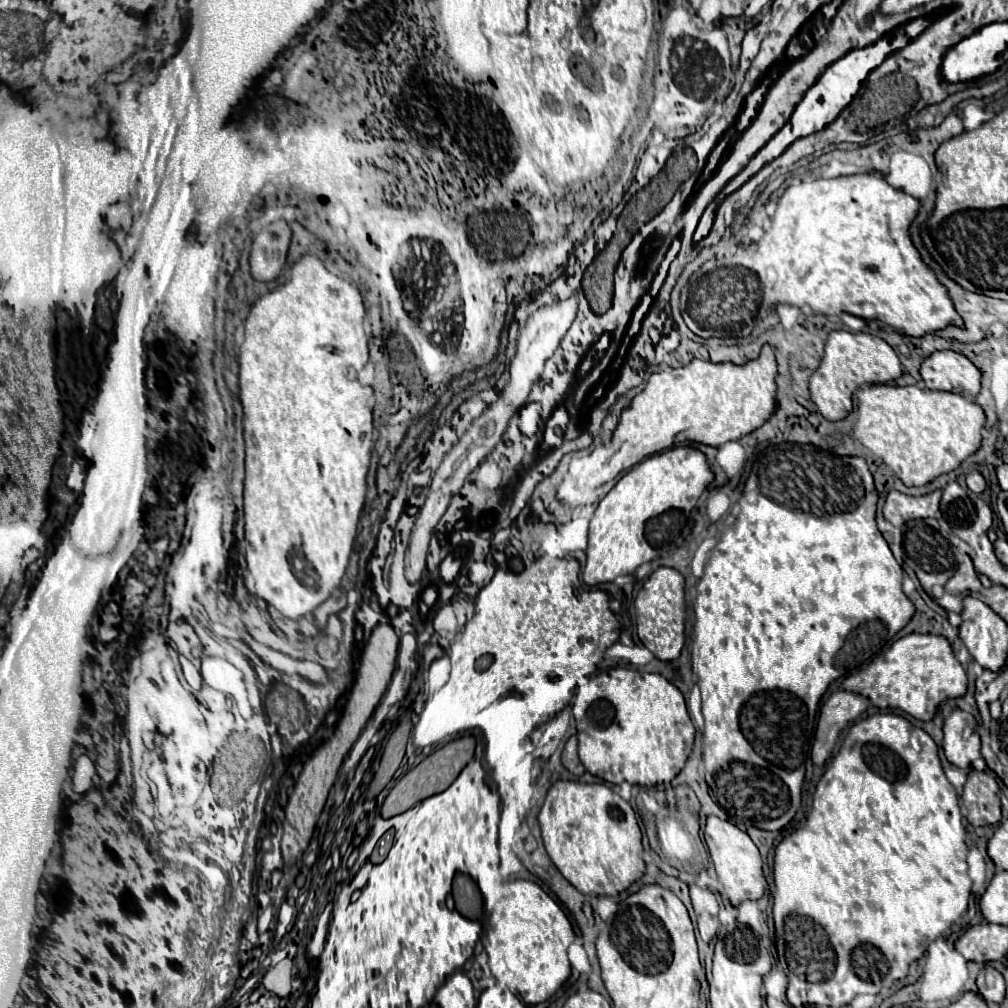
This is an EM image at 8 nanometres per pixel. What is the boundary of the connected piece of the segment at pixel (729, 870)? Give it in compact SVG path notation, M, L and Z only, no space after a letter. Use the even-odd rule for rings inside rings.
M715 815L707 817L703 835L705 835L705 843L709 847L709 855L713 859L717 877L723 883L731 905L739 905L745 899L761 899L765 893L767 881L761 871L763 861L761 861L759 849L755 847L751 837L745 831L741 831L739 827L735 827L731 821L720 819Z

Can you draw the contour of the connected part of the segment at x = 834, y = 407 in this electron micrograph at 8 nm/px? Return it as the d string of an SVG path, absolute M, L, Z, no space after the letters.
M831 331L825 343L825 355L819 369L809 379L811 401L819 407L821 415L829 421L839 421L851 411L851 393L865 383L887 383L901 377L901 361L893 347L881 337L869 333Z

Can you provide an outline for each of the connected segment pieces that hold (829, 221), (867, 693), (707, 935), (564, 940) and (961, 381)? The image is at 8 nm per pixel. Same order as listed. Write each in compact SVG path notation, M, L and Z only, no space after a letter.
M875 173L795 183L781 195L771 227L765 231L761 241L753 243L753 253L741 245L733 255L723 257L721 261L707 261L691 275L681 301L683 321L701 339L747 337L763 299L771 299L777 301L777 305L791 305L799 309L809 305L813 313L825 317L851 313L861 319L877 319L907 337L921 337L925 333L939 331L949 323L963 325L951 305L951 299L947 297L947 291L925 267L909 239L907 229L917 215L917 209L917 199L893 189L881 175Z
M911 633L897 639L887 653L879 655L865 669L849 675L843 681L843 689L867 697L879 709L901 709L919 721L931 721L941 701L965 693L967 675L945 637Z
M697 885L689 887L689 895L691 895L691 903L697 915L697 929L701 933L703 941L711 941L711 937L715 937L717 929L721 927L717 913L719 913L719 905L717 899L711 891L701 889Z
M505 881L499 885L499 889L495 889L491 901L487 897L485 913L487 935L483 945L489 955L491 973L497 977L497 981L517 991L527 1005L537 1005L549 999L567 981L571 973L571 965L567 961L567 947L574 941L575 933L563 909L533 881Z
M935 351L921 363L919 373L931 391L955 391L963 397L977 397L981 391L981 371L955 351Z

